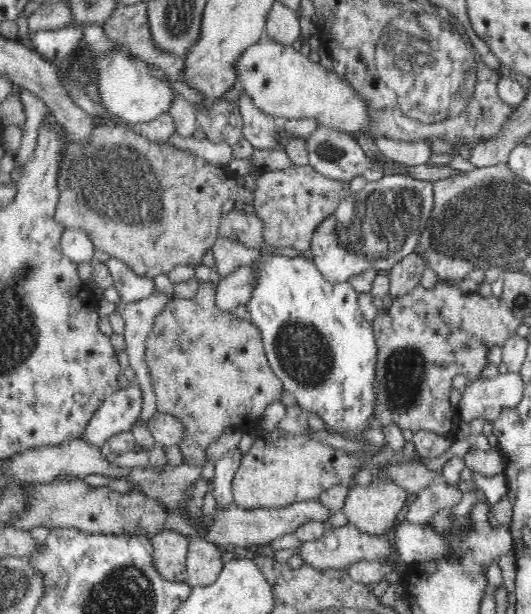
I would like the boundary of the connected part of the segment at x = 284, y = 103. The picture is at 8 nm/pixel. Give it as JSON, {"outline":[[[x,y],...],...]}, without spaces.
{"outline":[[[262,36],[257,45],[249,46],[243,55],[236,59],[236,74],[236,87],[242,93],[247,94],[261,111],[272,115],[279,121],[314,117],[321,121],[321,125],[325,125],[322,129],[335,127],[335,129],[339,129],[339,132],[351,133],[351,135],[361,135],[365,131],[367,107],[357,97],[358,93],[347,80],[341,79],[334,70],[326,70],[321,64],[311,61],[299,50],[295,50],[292,45],[285,46],[271,37]]]}

